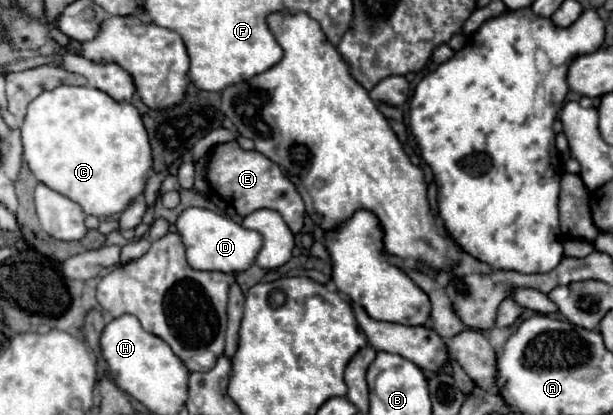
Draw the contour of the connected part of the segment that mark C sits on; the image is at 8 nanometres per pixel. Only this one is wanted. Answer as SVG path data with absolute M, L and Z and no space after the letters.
M57 86L37 96L21 126L23 158L33 176L55 192L77 202L85 214L107 218L123 212L137 196L143 194L153 168L149 138L141 114L131 102L117 102L109 94L91 86Z

